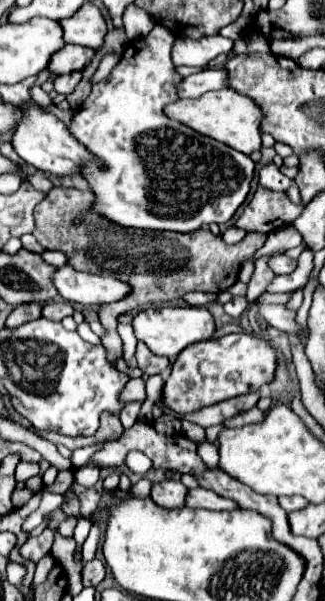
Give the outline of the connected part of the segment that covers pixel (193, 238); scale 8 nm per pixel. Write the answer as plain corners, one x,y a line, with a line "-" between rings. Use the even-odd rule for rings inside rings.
53,187
49,195
35,207
35,239
45,247
45,249
59,249
65,251
69,257
69,265
75,267
77,271
87,271
91,273
91,265
97,265
99,271
113,275
119,281
125,281
131,285
129,297
117,303
103,305
99,311
99,321
105,327
105,335
101,337
101,345
107,351
107,359
115,363
117,359
123,357
123,345
121,339
115,331
117,327
117,317
125,311
131,309
141,309
143,305
153,305
153,303
167,303
167,301
177,301
183,293
187,291
205,291
205,293
221,293
229,289
239,275
239,267
243,261
249,261
253,253
265,243
263,233
247,233
239,243
227,245
223,243
221,237
213,235
209,229
197,229
191,233
171,233
171,231
145,231
145,229
131,229
131,227
119,227
99,215
93,213
93,201
95,195
91,191
79,191
79,189
67,189
67,187
-
77,215
81,217
79,223
75,223

